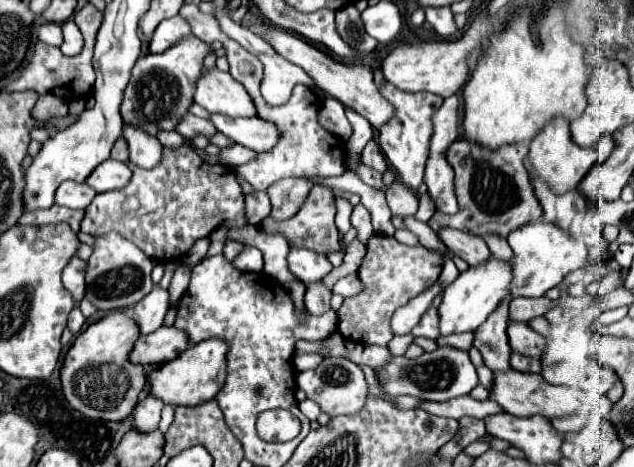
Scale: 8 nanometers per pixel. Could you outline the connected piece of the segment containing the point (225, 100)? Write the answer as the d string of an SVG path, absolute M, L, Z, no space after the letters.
M213 67L203 69L195 83L193 101L209 113L223 113L233 117L253 117L255 107L247 91L229 73Z

